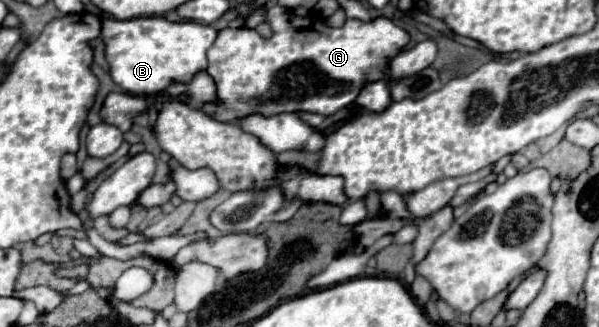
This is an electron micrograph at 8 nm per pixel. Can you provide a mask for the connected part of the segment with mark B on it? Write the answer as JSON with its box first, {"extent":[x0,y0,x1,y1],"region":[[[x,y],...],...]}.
{"extent":[100,17,216,95],"region":[[[136,17],[128,21],[102,19],[100,37],[104,41],[106,61],[110,65],[112,79],[126,91],[134,95],[154,95],[170,87],[172,83],[188,83],[200,71],[206,71],[206,51],[216,39],[216,29],[196,21],[168,21],[164,17]]]}

